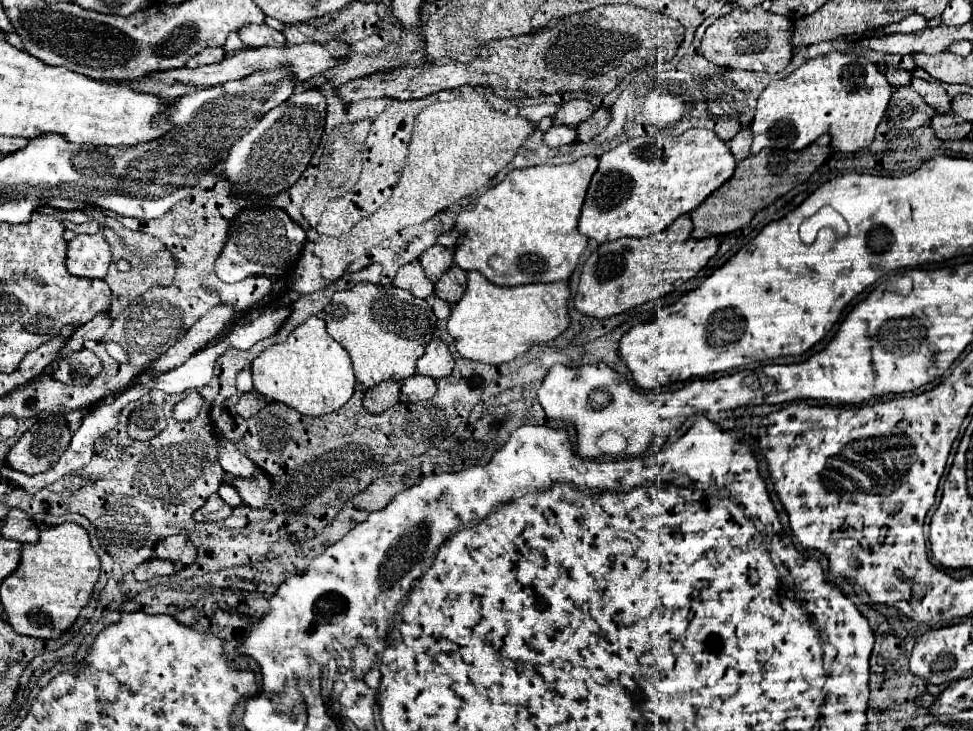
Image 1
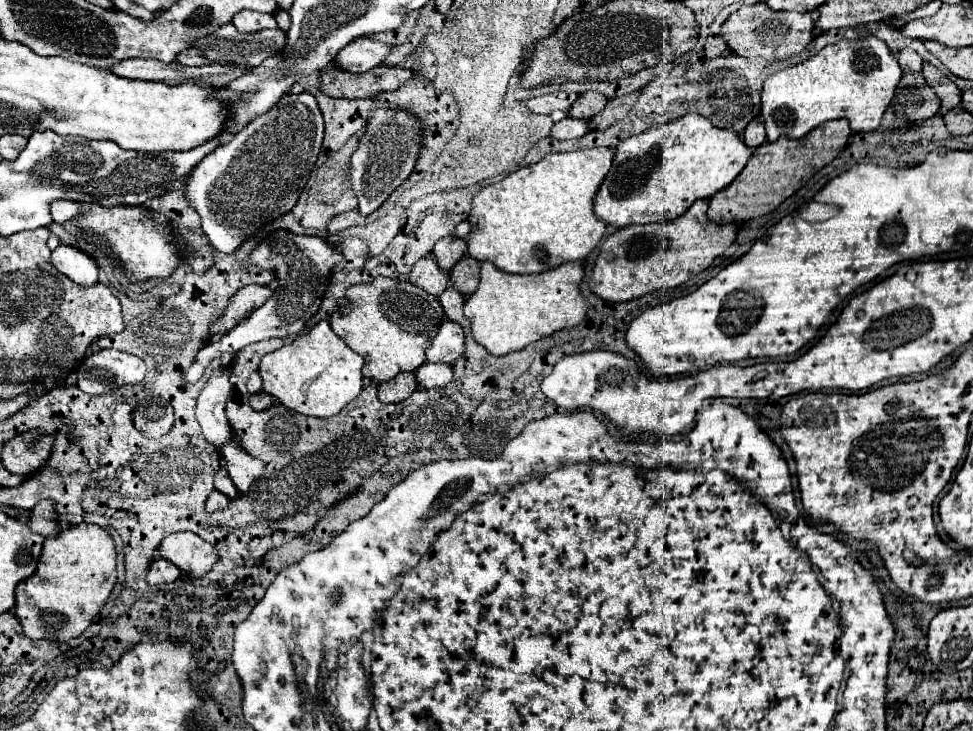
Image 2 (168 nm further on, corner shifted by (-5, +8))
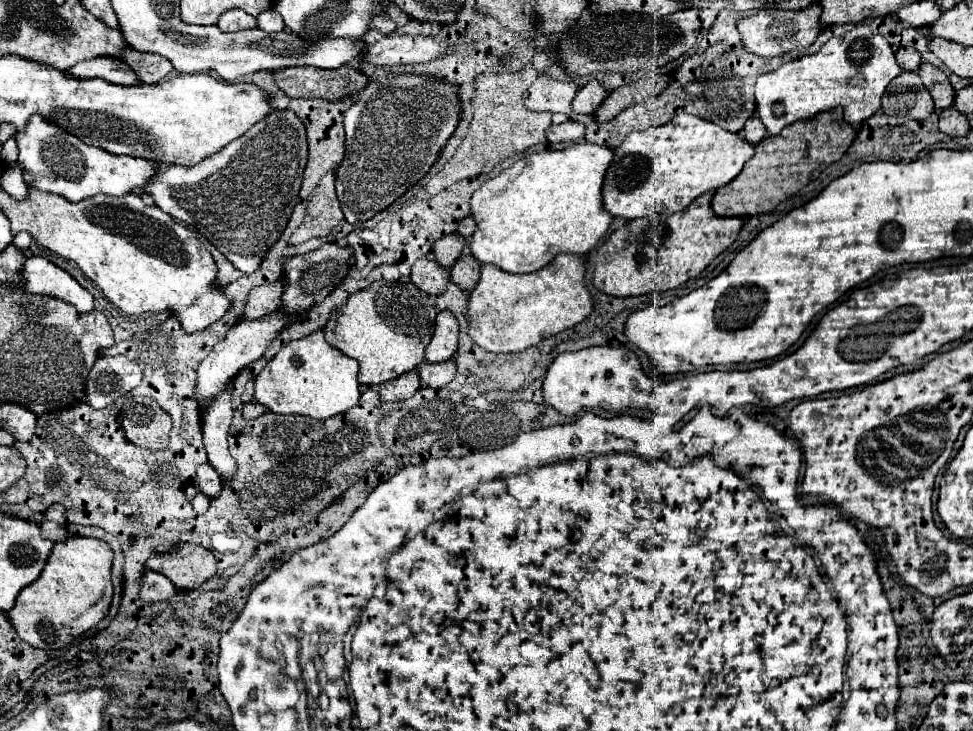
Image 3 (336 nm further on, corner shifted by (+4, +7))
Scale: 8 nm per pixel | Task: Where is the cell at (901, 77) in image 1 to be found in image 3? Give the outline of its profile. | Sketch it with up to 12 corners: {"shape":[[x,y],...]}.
{"shape":[[915,48],[895,54],[901,70],[917,72],[921,56]]}

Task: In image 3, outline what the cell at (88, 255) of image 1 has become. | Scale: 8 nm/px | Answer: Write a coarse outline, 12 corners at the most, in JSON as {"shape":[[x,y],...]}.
{"shape":[[45,256],[23,268],[31,294],[49,294],[81,312],[93,296],[69,272]]}

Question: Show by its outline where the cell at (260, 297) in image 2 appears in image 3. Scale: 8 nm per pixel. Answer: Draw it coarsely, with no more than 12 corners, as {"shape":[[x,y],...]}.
{"shape":[[283,282],[249,292],[243,320],[263,318],[279,308]]}

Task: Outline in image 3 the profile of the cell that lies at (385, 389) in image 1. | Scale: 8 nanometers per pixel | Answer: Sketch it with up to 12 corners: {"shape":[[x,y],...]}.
{"shape":[[417,370],[379,386],[383,402],[411,398],[419,390]]}

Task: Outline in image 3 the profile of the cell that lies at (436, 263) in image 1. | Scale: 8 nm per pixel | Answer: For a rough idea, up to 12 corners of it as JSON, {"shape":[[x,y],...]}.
{"shape":[[439,238],[433,250],[437,264],[451,268],[463,254],[467,238]]}

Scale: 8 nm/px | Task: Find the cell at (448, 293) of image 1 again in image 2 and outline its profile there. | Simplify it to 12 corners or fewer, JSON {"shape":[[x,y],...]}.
{"shape":[[464,255],[450,271],[452,285],[470,295],[480,283],[480,261]]}

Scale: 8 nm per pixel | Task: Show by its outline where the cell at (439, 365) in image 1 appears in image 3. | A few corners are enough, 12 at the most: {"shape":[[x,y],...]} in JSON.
{"shape":[[439,312],[425,350],[427,362],[445,362],[457,350],[459,324]]}

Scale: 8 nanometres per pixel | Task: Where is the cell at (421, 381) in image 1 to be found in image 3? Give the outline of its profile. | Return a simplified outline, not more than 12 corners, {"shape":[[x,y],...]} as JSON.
{"shape":[[453,360],[423,362],[421,386],[441,388],[455,376]]}

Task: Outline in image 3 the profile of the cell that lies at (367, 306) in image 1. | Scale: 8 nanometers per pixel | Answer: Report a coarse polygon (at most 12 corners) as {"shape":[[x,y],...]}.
{"shape":[[411,282],[353,292],[323,328],[361,384],[423,362],[435,304]]}

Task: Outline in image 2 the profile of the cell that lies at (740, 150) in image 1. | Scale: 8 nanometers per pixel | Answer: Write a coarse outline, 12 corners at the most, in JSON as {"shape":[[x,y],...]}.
{"shape":[[760,119],[744,129],[746,145],[756,149],[766,143],[764,123]]}

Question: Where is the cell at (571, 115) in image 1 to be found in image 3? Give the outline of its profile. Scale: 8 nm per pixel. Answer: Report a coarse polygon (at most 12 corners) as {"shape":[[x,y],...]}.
{"shape":[[591,80],[573,100],[575,114],[593,114],[607,96],[597,80]]}

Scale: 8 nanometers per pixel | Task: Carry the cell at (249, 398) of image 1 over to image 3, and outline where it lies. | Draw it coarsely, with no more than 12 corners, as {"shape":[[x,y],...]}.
{"shape":[[257,402],[243,406],[243,416],[247,420],[261,416],[267,408]]}

